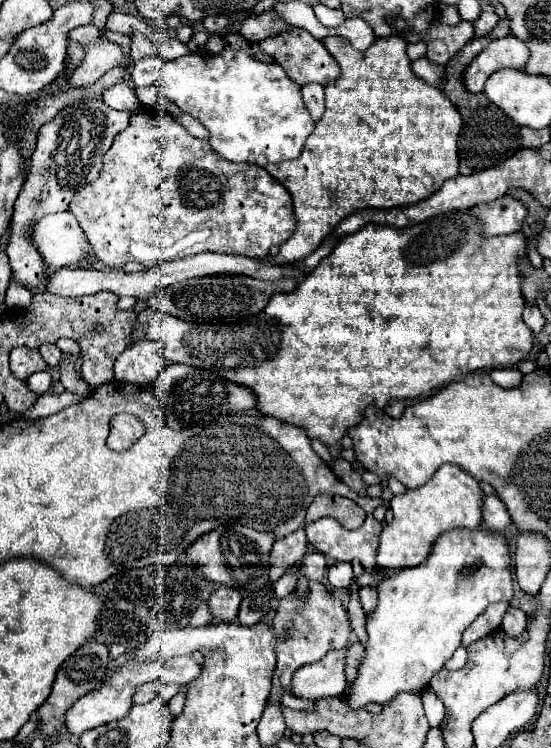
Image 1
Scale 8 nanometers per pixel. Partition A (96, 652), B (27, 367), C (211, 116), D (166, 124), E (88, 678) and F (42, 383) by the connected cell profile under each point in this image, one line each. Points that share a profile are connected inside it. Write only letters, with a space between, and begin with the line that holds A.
A E
B
C
D
F

